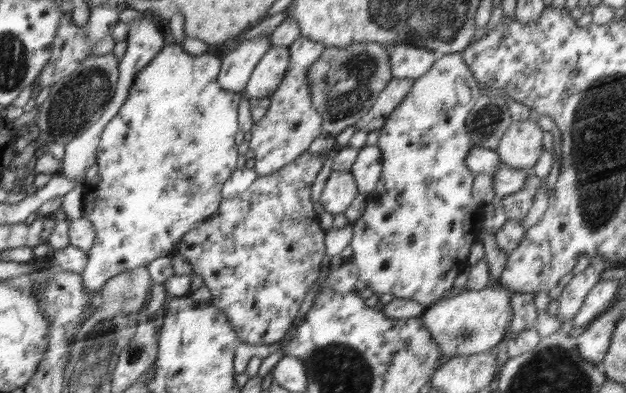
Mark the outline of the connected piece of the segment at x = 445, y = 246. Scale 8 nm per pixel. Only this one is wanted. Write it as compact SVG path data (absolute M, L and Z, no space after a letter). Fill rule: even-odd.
M451 53L445 55L438 55L433 66L419 78L413 80L411 90L409 94L405 96L400 106L397 106L397 110L391 114L390 119L385 122L385 125L379 129L379 148L381 148L381 177L377 181L375 188L371 193L367 193L365 199L365 212L351 224L353 235L351 248L353 248L353 254L351 260L358 266L358 279L363 280L366 284L366 288L371 288L374 293L393 294L394 298L409 298L422 304L425 309L430 307L436 300L440 300L442 296L446 296L448 290L453 286L453 281L457 278L457 275L463 270L467 269L469 265L468 256L470 248L473 244L479 240L478 233L482 229L482 217L485 209L477 202L472 193L472 184L474 181L474 175L469 171L469 168L465 166L465 159L469 155L469 150L473 147L470 134L466 130L466 120L468 113L477 100L483 95L479 89L479 84L473 73L469 70L469 67L463 62L461 53ZM459 90L469 90L469 98L458 98Z

